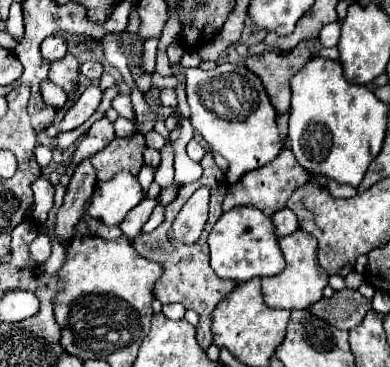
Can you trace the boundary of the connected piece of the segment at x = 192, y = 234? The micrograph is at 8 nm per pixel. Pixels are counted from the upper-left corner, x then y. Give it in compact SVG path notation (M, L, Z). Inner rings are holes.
M200 187L194 191L194 201L190 199L188 211L184 213L184 209L178 213L178 217L174 219L174 235L178 237L178 241L182 243L196 243L204 223L206 223L206 213L208 213L208 189ZM194 207L194 209L192 209Z

